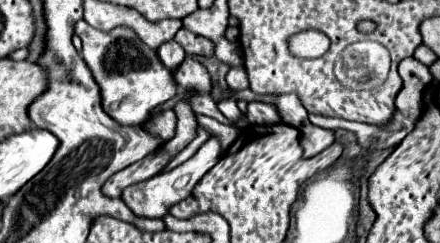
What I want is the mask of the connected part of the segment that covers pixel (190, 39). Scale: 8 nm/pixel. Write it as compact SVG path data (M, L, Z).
M180 29L174 37L174 41L186 51L186 55L202 55L202 57L214 57L214 43L202 35L194 35L186 29Z

